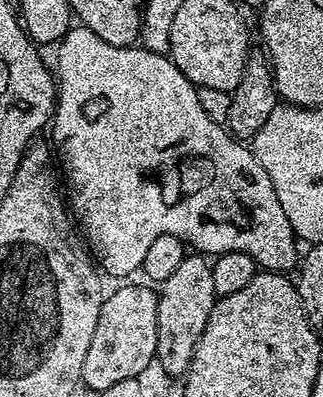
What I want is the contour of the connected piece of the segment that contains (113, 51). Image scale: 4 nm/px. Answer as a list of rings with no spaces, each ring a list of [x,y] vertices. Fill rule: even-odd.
[[[82,25],[72,26],[66,37],[59,40],[57,50],[59,56],[56,57],[55,63],[53,62],[53,71],[57,76],[57,94],[55,114],[49,127],[52,139],[50,142],[57,148],[57,159],[65,176],[65,191],[69,196],[70,214],[104,276],[112,275],[113,278],[119,279],[115,281],[123,281],[126,280],[123,279],[126,275],[131,275],[134,271],[138,272],[145,261],[145,252],[148,251],[149,244],[157,241],[157,237],[162,235],[177,237],[188,248],[207,257],[218,257],[232,251],[253,257],[256,265],[264,271],[291,273],[296,270],[301,259],[301,251],[295,248],[297,246],[295,231],[289,225],[289,217],[285,217],[285,209],[281,209],[281,201],[277,201],[277,189],[273,189],[273,181],[269,181],[269,173],[261,169],[261,161],[257,161],[257,157],[246,142],[236,139],[224,124],[212,121],[206,115],[205,109],[201,109],[201,101],[197,101],[195,84],[187,80],[185,73],[177,69],[177,65],[170,57],[157,51],[149,51],[142,45],[133,47],[109,45],[101,41],[101,37],[97,37],[88,27]]]

